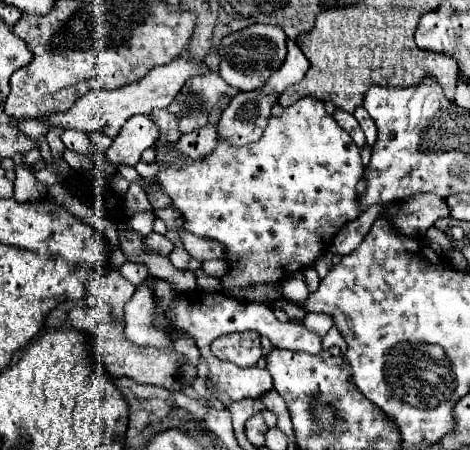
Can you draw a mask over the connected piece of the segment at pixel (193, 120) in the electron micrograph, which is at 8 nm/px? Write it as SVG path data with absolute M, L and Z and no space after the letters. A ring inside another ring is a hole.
M200 110L198 114L188 114L184 118L180 118L180 132L192 132L196 128L202 128L208 124L208 110Z

